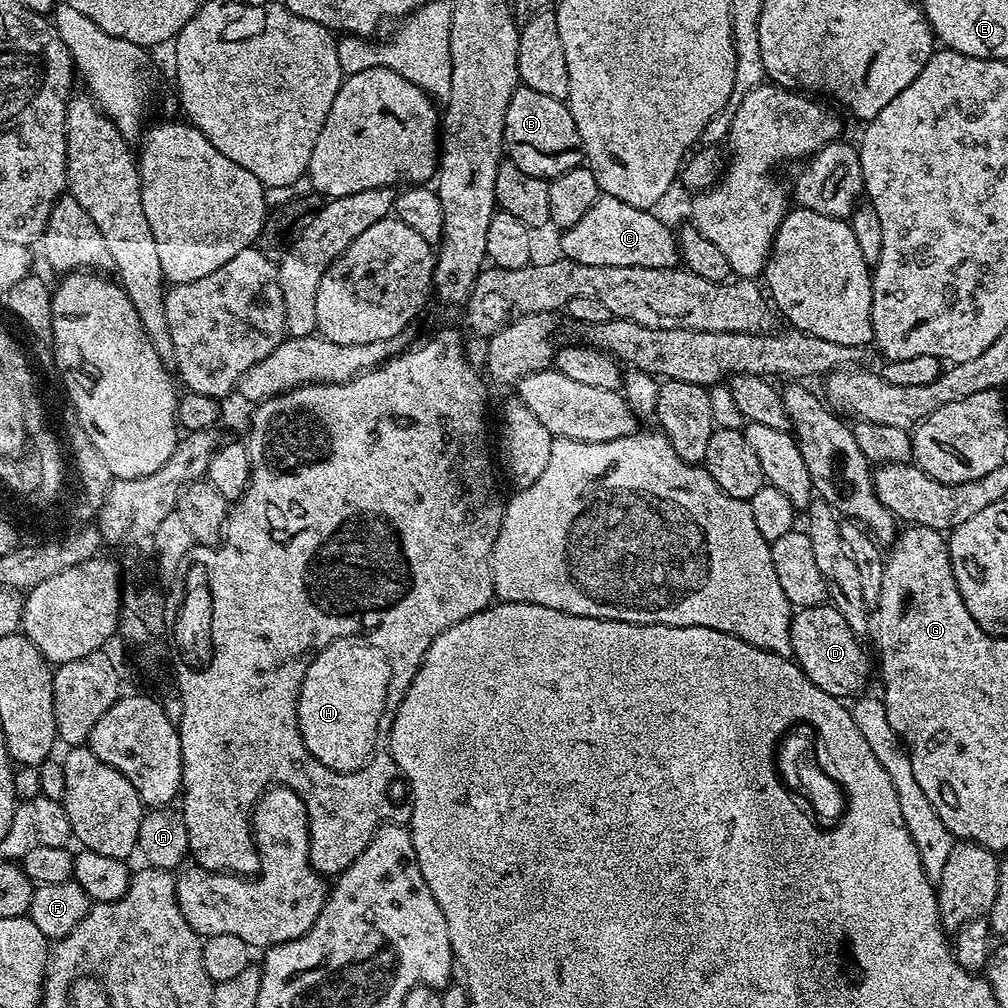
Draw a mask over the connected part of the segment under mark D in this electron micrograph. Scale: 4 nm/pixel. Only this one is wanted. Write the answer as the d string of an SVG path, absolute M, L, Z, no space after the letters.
M825 602L813 608L798 608L792 613L790 622L790 656L797 666L810 678L818 690L826 690L826 694L841 698L856 698L868 684L868 675L873 675L874 664L868 661L864 648L860 645L861 637L850 626L846 626L846 618L838 614L836 607Z

